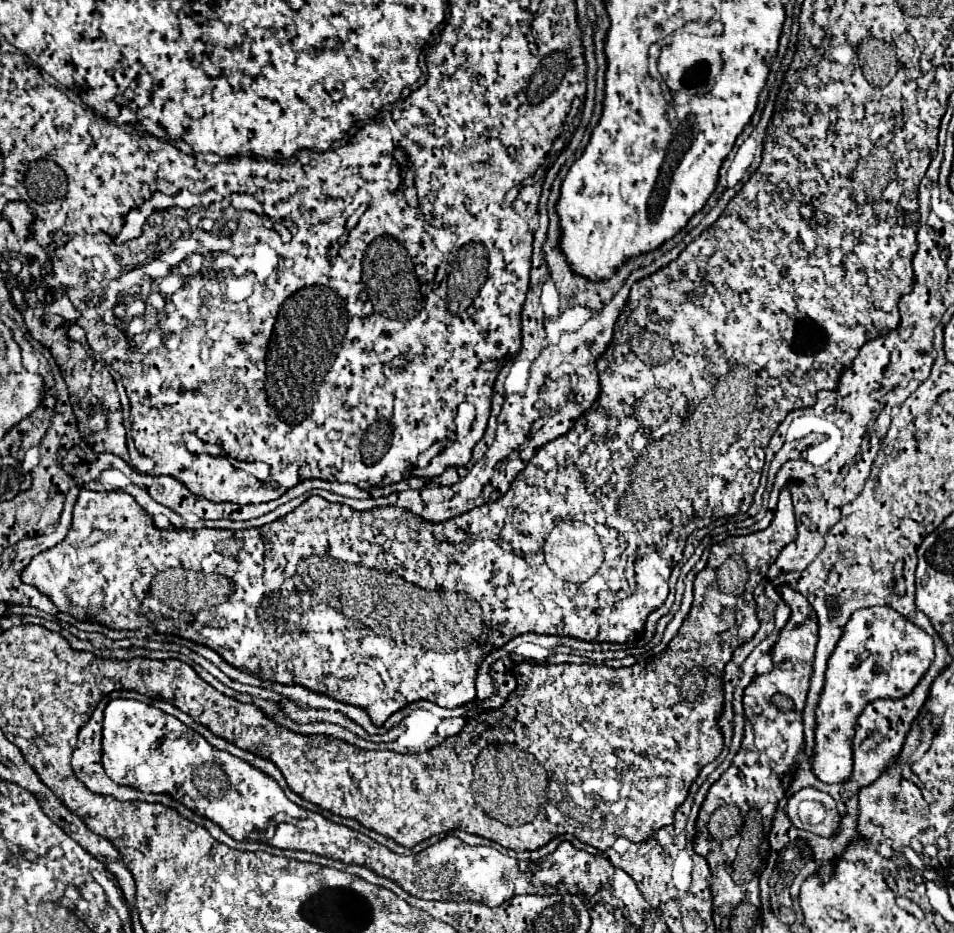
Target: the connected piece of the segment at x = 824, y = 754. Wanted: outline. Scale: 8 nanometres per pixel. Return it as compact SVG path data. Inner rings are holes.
M870 607L860 609L852 615L852 619L846 623L842 639L838 641L826 671L826 685L820 695L820 703L816 709L816 753L812 759L814 773L824 783L842 783L850 781L852 773L852 749L850 741L854 739L854 725L860 717L862 709L876 699L902 699L906 693L912 693L918 681L928 671L930 663L934 661L934 645L932 637L918 629L914 623L910 623L906 617L902 617L892 607Z

